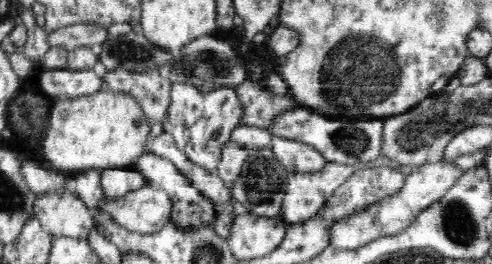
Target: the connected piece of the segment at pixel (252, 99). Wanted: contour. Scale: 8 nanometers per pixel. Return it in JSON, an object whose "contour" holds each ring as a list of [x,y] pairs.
{"contour":[[[245,80],[234,90],[243,105],[243,116],[237,125],[267,129],[279,113],[301,107],[290,94],[280,96],[269,91],[263,81]]]}

